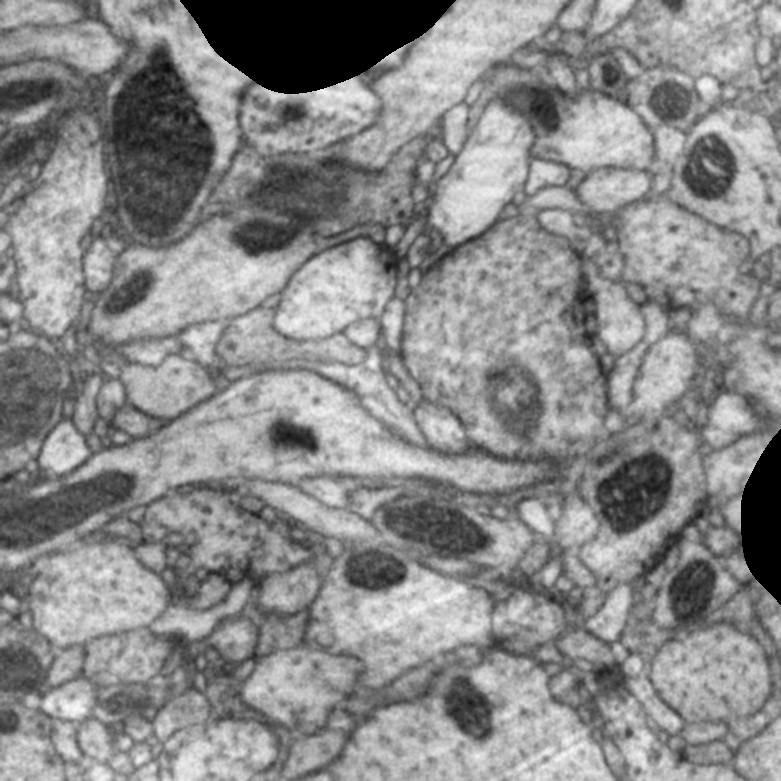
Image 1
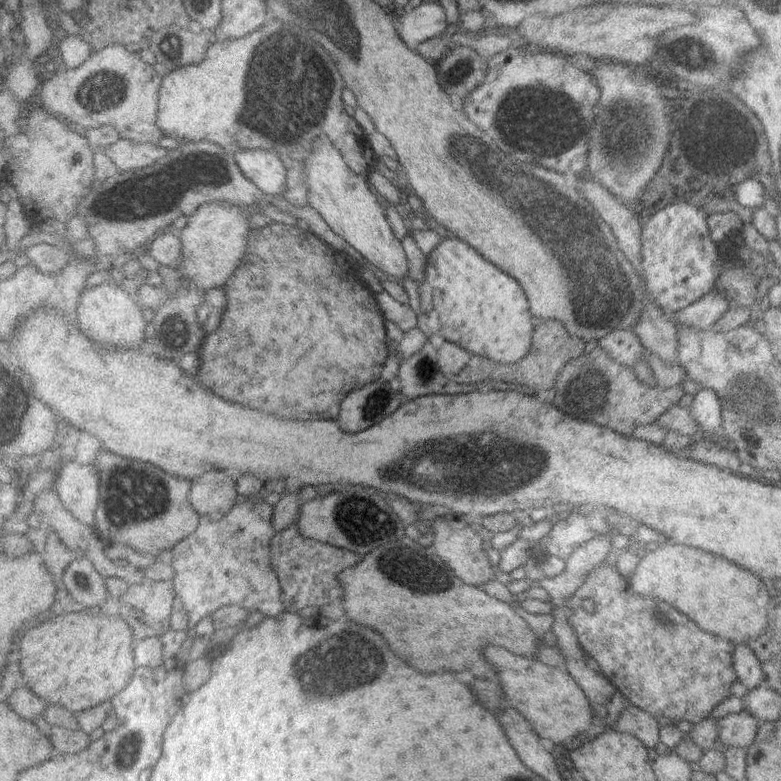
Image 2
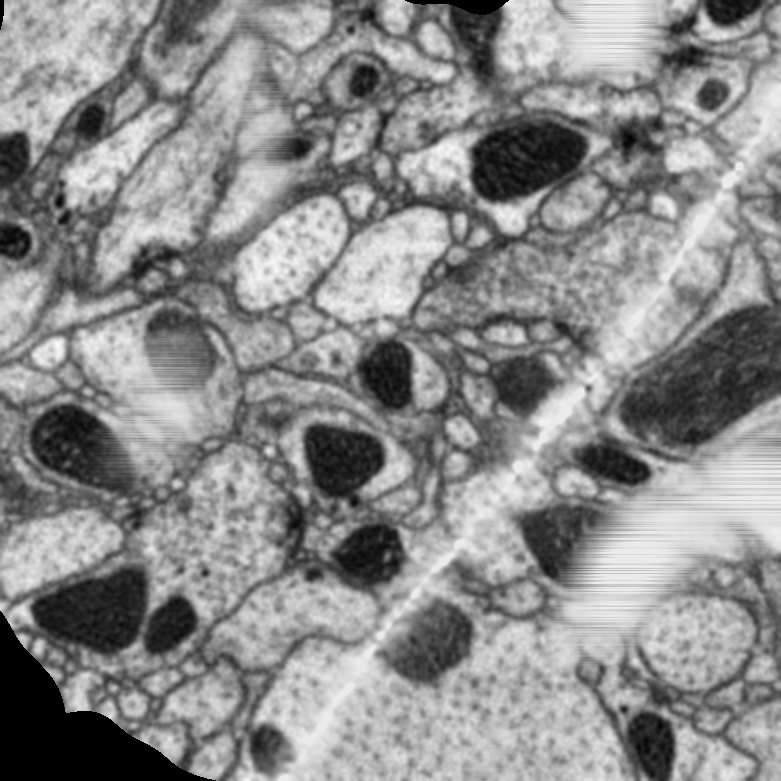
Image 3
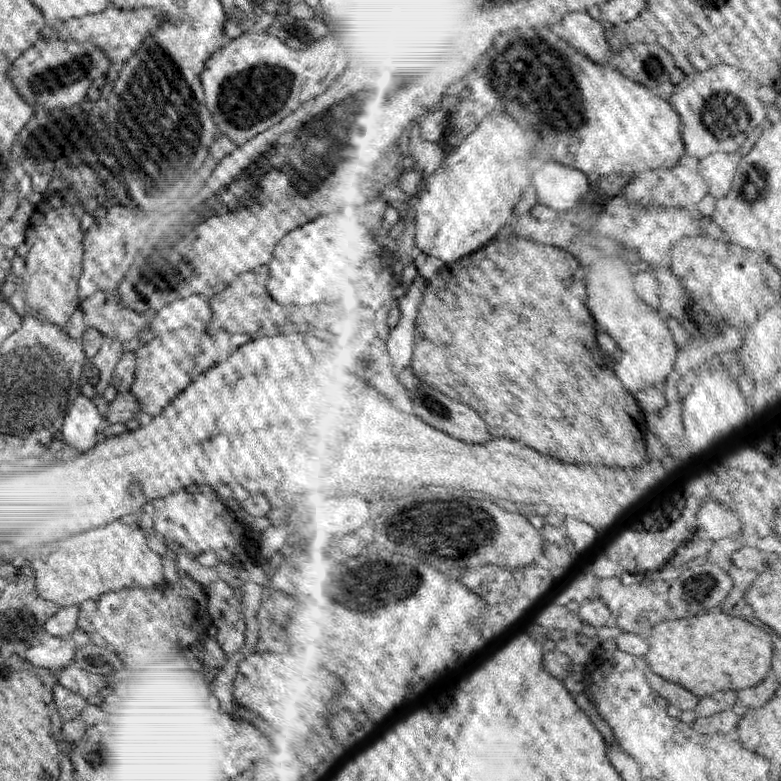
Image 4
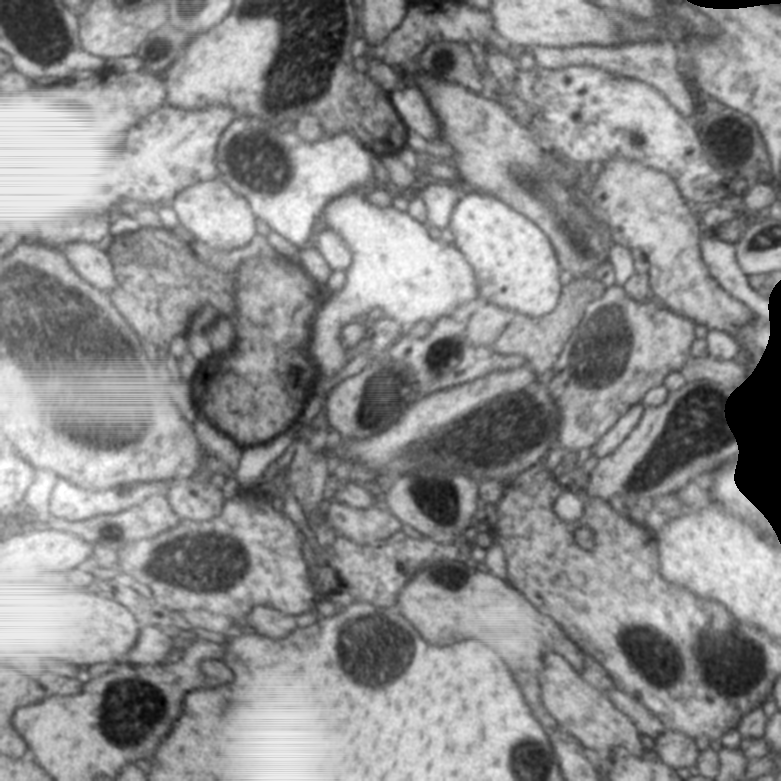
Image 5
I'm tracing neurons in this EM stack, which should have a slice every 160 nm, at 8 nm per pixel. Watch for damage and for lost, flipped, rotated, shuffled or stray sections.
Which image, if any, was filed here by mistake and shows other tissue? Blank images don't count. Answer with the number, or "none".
none

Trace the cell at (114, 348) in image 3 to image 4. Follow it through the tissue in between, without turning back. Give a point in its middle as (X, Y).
(165, 364)

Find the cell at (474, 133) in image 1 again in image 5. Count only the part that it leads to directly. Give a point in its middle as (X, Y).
(419, 280)

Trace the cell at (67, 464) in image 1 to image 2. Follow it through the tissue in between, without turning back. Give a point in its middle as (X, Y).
(704, 408)

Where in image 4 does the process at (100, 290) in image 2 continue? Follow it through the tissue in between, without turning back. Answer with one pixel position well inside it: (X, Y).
(711, 427)

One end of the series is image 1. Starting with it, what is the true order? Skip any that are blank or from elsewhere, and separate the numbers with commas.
1, 4, 2, 5, 3

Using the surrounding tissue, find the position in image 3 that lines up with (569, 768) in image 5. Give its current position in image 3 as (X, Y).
(234, 759)

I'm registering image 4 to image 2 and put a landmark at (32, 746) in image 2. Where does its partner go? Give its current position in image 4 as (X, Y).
(748, 721)

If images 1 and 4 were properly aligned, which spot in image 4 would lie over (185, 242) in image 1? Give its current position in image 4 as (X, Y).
(188, 221)

